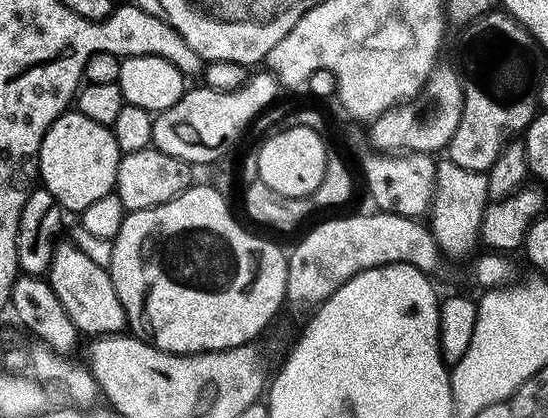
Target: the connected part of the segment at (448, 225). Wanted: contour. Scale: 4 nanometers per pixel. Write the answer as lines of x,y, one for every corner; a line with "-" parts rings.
449,160
440,161
436,165
435,196
431,199
429,229
439,249
448,259
463,257
466,259
472,253
470,250
477,246
481,216
488,201
486,173
461,168

